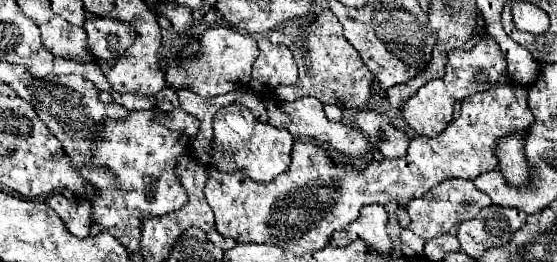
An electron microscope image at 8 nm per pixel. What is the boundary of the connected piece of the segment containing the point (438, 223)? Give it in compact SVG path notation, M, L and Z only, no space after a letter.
M454 177L454 179L442 181L440 185L432 187L424 197L410 201L408 229L414 231L416 235L420 235L422 239L432 239L442 233L448 233L454 225L458 225L466 219L472 219L484 205L490 205L490 203L492 203L490 197L486 193L480 193L480 189L476 189L476 185L472 185L472 181L464 181L464 179Z

